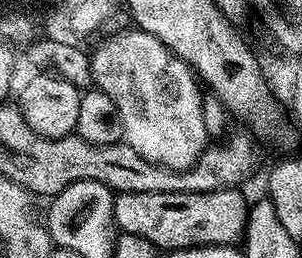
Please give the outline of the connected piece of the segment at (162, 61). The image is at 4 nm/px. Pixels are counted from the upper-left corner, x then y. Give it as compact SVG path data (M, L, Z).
M138 27L103 41L90 54L91 80L113 99L121 123L122 140L141 159L166 169L187 169L209 144L201 119L204 94L191 68L153 35Z

